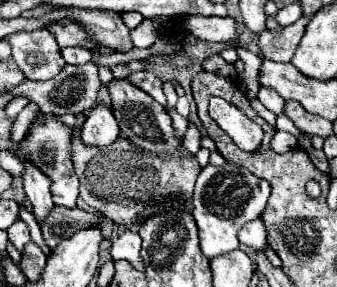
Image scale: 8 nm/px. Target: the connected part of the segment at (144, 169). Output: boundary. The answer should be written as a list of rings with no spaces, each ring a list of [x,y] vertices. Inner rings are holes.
[[[75,115],[77,125],[73,127],[71,139],[71,161],[81,183],[81,199],[101,211],[105,217],[119,225],[133,225],[139,221],[147,203],[157,203],[167,197],[189,199],[193,193],[195,179],[201,171],[199,163],[191,157],[155,157],[129,143],[125,137],[115,139],[107,147],[85,147],[79,139],[79,131],[85,123],[85,115]]]

